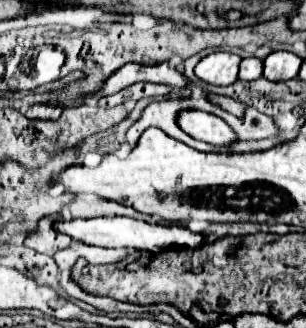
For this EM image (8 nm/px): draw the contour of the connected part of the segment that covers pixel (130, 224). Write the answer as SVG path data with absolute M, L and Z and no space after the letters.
M114 216L114 218L74 218L74 220L56 220L54 230L60 234L68 234L70 238L82 240L84 244L92 244L92 246L102 246L102 248L136 248L136 250L144 250L144 252L160 252L168 246L200 246L204 244L204 236L202 234L194 234L188 228L182 226L160 226L160 224L148 224L142 220L134 220L134 218L122 218L122 216Z

